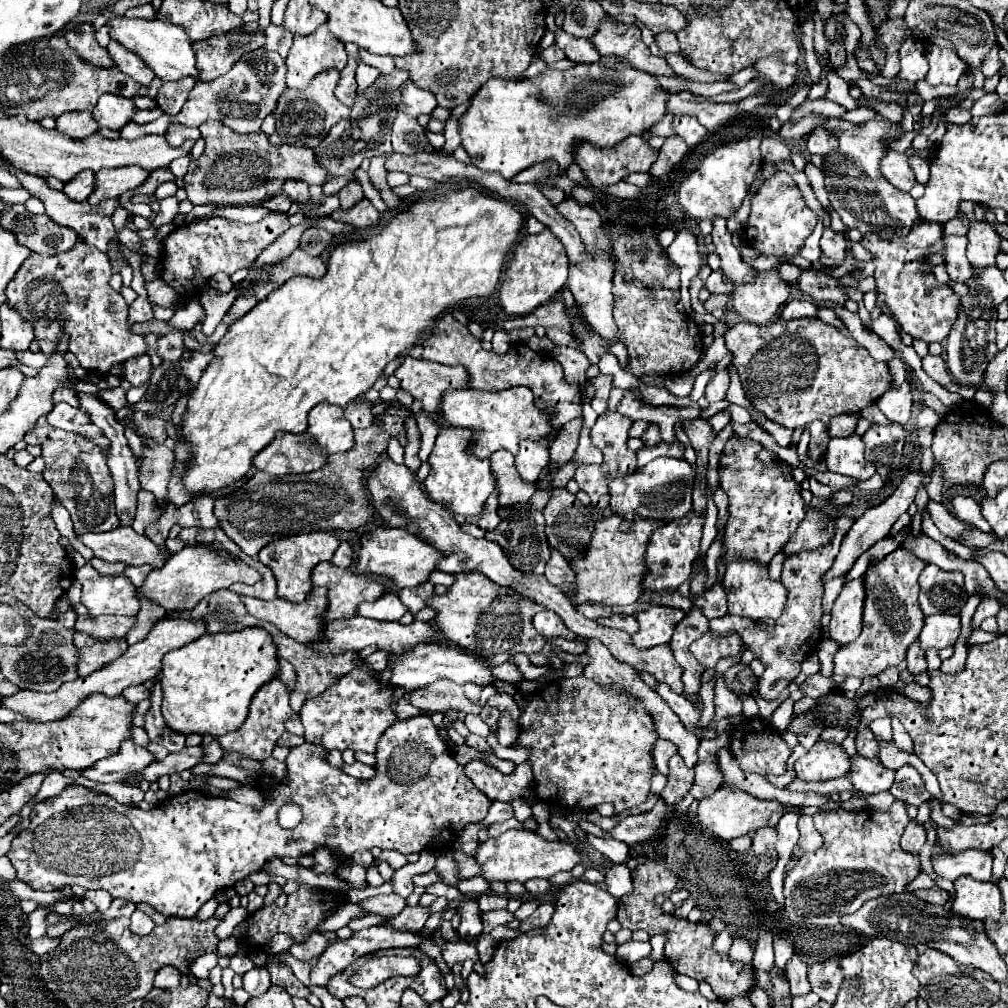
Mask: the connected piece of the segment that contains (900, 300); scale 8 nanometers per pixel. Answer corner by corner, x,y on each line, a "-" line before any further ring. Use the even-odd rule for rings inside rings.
923,222
913,226
907,238
881,240
875,234
867,234
861,242
869,252
875,254
875,280
885,306
891,310
893,318
901,324
905,334
927,344
943,342
947,338
959,310
959,296
947,284
939,284
931,270
921,272
921,266
925,266
923,252
941,236
943,232
939,224

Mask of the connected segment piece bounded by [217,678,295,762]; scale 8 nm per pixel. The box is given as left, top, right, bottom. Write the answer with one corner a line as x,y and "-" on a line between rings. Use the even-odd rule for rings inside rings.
279,678
267,682
257,694
255,694
255,700
251,702
251,708
249,708
249,716
247,720
243,722
241,728
229,732
229,734
223,734
219,736
219,746
223,748
223,754
241,754
243,758
249,758
249,760
255,760
255,762
263,762
265,758
271,756
279,736
285,732
285,720
291,718
295,712
291,710
289,706
289,692
287,688
281,684

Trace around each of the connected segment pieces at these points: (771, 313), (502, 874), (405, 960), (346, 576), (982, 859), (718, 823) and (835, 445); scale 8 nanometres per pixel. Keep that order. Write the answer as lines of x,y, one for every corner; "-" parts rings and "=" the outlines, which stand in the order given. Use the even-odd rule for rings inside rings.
775,270
758,271
755,282
735,286
731,304
745,322
763,326
775,320
781,306
789,298
789,292
789,283
=
507,830
499,838
489,838
485,844
481,844
475,860
481,864
487,880
527,882
531,878
551,878
557,872
569,872
583,862
583,854
571,842
549,842
529,830
=
381,956
367,962
349,978
349,982
357,988
373,988
391,976
419,974
419,962
413,956
=
321,562
313,570
315,586
329,588
329,608
325,620
343,620
357,614
361,602
375,602
385,594
385,586
373,576
359,576
353,568
339,568
=
937,844
933,846
935,854
931,856
933,868
941,878
957,880
959,876
971,876
975,880
991,880
991,866
993,866
993,854
983,850
967,850
961,854
949,854
941,852
=
721,786
715,794
703,798
699,802
697,808
697,816
701,820
701,826
713,834
717,834
723,840
731,840
737,836
743,836
751,830
759,830
759,828
775,828
777,822
781,820
781,816
785,812
795,812
801,814
803,806
791,806
791,808
783,808
783,804
779,804
777,800
759,800
747,792
739,792
739,790
731,790
727,786
=
853,434
849,438
831,438
827,446
827,467
841,476
867,480
875,474
875,466
863,456
863,440

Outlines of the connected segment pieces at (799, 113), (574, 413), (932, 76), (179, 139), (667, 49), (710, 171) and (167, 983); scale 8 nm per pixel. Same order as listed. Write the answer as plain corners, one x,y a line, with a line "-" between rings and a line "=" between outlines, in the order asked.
823,98
813,101
806,100
802,105
797,106
797,108
793,110
793,114
791,114
791,124
799,122
805,114
813,112
817,115
822,114
827,117
838,118
847,113
847,110
844,107
=
443,314
433,334
423,342
423,360
457,366
463,364
471,376
471,386
476,390
497,392
514,386
527,386
535,394
535,404
553,414
553,428
561,428
571,418
579,418
581,414
581,386
567,384
563,376
563,368
553,358
541,356
527,348
527,344
519,344
519,348
511,348
507,354
495,354
481,348
479,338
475,338
467,326
459,324
451,314
=
931,44
925,56
929,58
929,84
931,86
939,86
939,84
955,86
957,80
963,76
963,72
967,72
967,64
953,50
943,50
=
173,124
169,128
169,144
171,146
179,146
183,144
185,140
199,140
201,138
201,132
199,128
187,128
187,126
181,126
181,124
=
661,32
659,38
655,38
655,42
663,54
681,54
683,56
683,52
679,52
677,36
673,36
671,32
=
747,138
735,144
725,144
721,148
717,148
713,154
709,154
705,158
705,162
701,164
699,170
691,172
687,176
687,180
679,186
679,204
697,220
703,218
731,218
733,212
741,206
743,198
747,196
747,188
753,182
755,174
761,168
761,152
759,152
759,138
=
163,966
155,976
155,986
157,988
177,988
179,978
181,978
181,974
175,966

